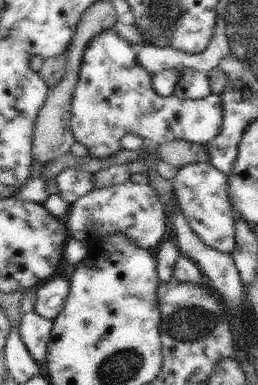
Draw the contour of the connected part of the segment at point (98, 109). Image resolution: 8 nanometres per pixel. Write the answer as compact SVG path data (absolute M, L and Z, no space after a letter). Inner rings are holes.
M112 27L88 42L71 100L71 128L76 142L86 146L88 156L104 162L121 149L121 138L134 133L156 146L171 140L206 145L220 134L225 118L219 94L198 100L160 96L152 90L152 78L137 59L138 48Z

